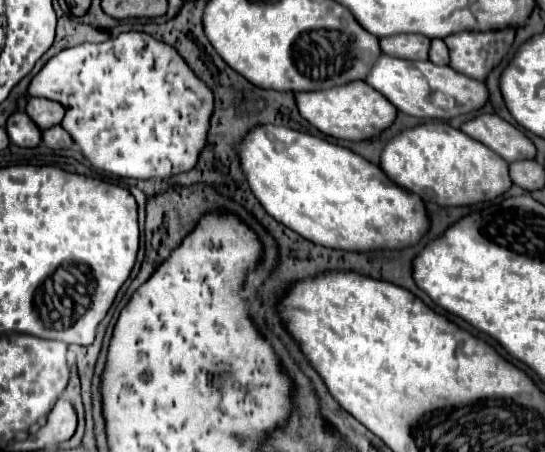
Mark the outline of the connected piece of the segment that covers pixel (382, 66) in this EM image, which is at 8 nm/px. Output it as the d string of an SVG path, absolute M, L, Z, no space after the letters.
M382 54L370 70L366 82L384 94L400 112L424 120L448 120L484 108L490 94L484 82L458 74L450 66L436 66L432 62L410 62Z

